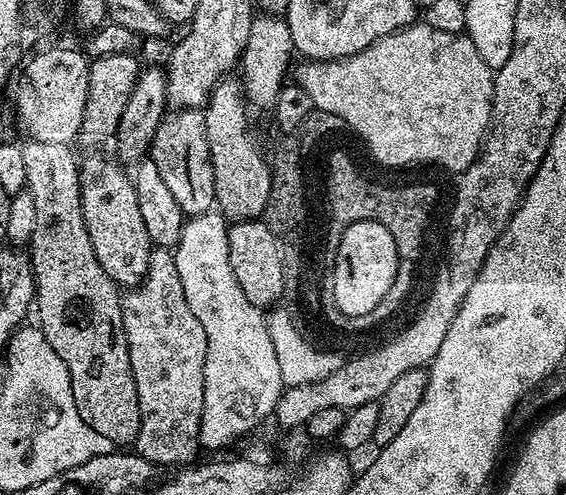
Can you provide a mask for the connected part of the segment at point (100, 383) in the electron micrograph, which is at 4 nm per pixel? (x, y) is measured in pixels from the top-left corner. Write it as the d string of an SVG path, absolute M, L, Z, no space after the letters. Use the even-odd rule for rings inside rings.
M28 139L23 144L23 153L25 154L25 178L27 179L26 189L33 194L33 206L37 206L37 226L31 235L29 245L29 255L31 258L31 268L35 271L35 302L34 307L39 308L38 327L43 329L45 338L53 350L57 350L57 358L65 362L69 370L69 382L73 390L73 402L77 402L77 414L84 424L89 425L97 434L109 438L117 446L134 445L139 427L141 426L141 410L137 402L137 386L133 378L133 370L129 362L129 346L125 338L125 326L123 325L123 301L121 299L120 289L111 281L109 274L101 270L101 262L97 262L97 254L93 250L93 242L89 242L89 230L85 230L83 221L83 211L81 210L81 190L79 189L79 166L80 157L75 157L74 147L71 144L62 144L61 142L41 142L40 140Z

